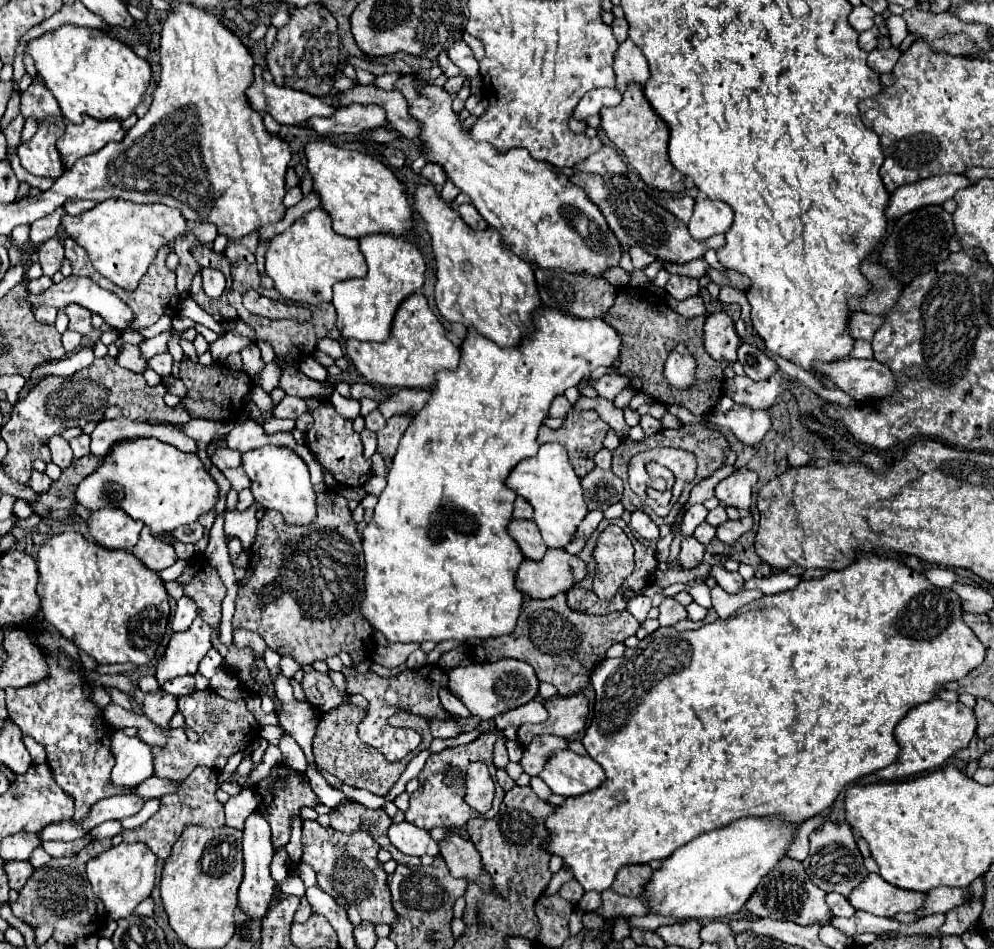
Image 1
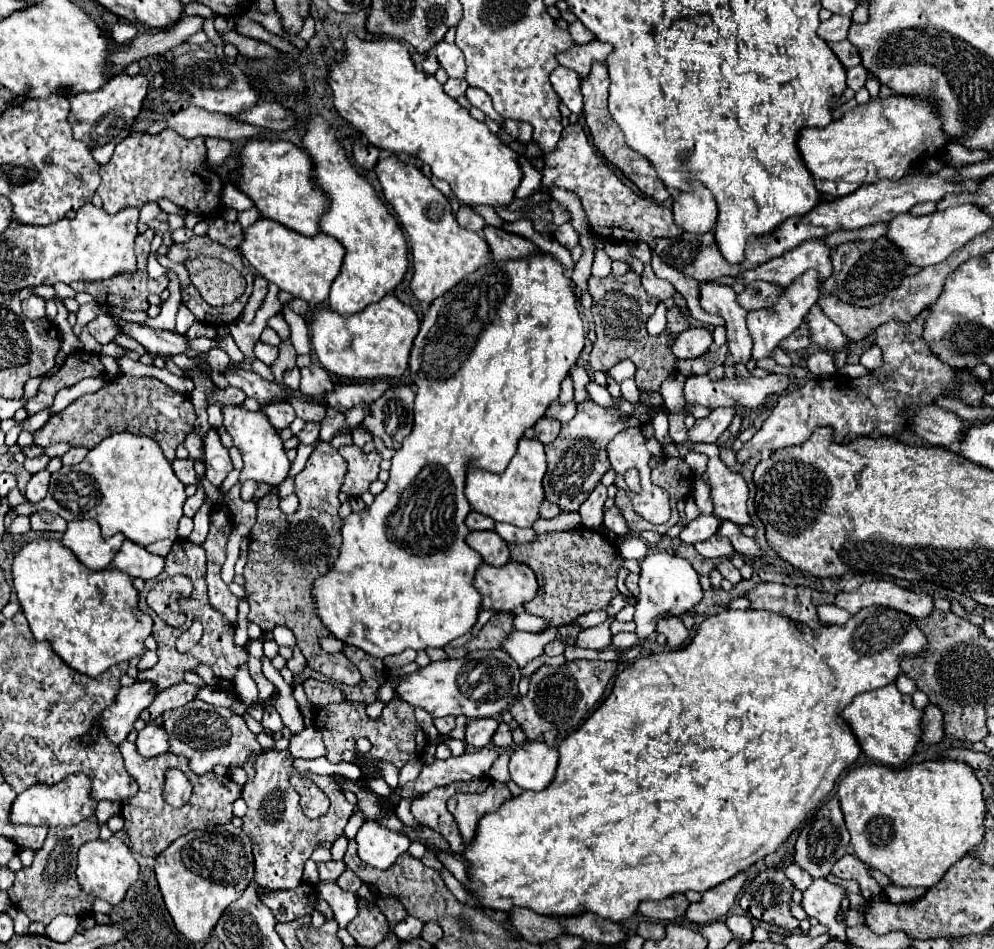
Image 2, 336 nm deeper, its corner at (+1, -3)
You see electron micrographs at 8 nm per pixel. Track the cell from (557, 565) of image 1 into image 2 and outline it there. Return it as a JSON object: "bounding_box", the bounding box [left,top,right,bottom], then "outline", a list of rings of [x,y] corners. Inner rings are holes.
{"bounding_box":[474,561,538,613],"outline":[[[510,561],[502,567],[482,563],[474,575],[474,587],[482,593],[482,609],[510,613],[530,601],[538,583],[528,565]]]}

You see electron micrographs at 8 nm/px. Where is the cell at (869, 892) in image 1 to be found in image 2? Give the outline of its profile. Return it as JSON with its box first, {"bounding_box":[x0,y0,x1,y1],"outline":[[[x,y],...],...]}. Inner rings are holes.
{"bounding_box":[802,879,846,931],"outline":[[[814,879],[812,885],[802,893],[802,909],[808,917],[818,919],[832,931],[832,925],[836,923],[836,911],[844,895],[846,891],[838,885],[826,879]]]}

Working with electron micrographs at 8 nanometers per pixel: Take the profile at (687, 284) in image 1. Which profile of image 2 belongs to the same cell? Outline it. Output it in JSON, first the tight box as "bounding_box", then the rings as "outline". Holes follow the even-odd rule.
{"bounding_box":[640,263,676,301],"outline":[[[646,263],[646,265],[644,265],[644,271],[642,271],[640,279],[642,279],[642,287],[646,289],[646,293],[648,293],[648,295],[658,297],[660,301],[670,299],[670,297],[674,297],[674,293],[676,293],[676,289],[674,289],[668,281],[658,279],[658,277],[654,275],[654,271],[652,271],[650,263]]]}

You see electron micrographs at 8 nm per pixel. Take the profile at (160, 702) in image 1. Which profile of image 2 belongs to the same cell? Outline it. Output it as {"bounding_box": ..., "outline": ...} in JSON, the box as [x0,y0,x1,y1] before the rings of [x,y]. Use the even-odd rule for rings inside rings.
{"bounding_box":[140,683,202,723],"outline":[[[176,683],[172,687],[168,687],[166,691],[158,693],[156,699],[152,701],[152,707],[144,709],[144,713],[140,713],[140,719],[144,719],[146,723],[154,721],[156,717],[160,717],[164,711],[168,709],[178,709],[182,705],[186,705],[188,701],[196,699],[198,691],[202,687],[200,685],[188,685],[188,683]]]}

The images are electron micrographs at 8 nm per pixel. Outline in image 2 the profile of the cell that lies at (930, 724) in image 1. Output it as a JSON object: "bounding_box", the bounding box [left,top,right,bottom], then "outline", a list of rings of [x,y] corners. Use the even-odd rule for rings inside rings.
{"bounding_box":[842,685,922,767],"outline":[[[884,685],[876,691],[868,691],[858,695],[844,711],[842,719],[848,723],[852,733],[856,735],[860,749],[864,755],[876,763],[900,767],[906,763],[920,741],[920,719],[922,711],[912,707],[912,699],[902,695],[896,685]]]}

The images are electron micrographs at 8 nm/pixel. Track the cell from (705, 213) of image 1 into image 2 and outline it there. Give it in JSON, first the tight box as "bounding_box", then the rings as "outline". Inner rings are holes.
{"bounding_box":[672,183,718,235],"outline":[[[692,183],[692,191],[682,191],[672,203],[674,223],[688,233],[702,235],[710,231],[718,217],[712,193],[702,183]]]}

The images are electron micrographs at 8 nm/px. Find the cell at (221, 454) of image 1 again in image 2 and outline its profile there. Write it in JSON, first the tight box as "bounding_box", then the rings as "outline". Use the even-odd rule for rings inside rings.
{"bounding_box":[172,459,196,485],"outline":[[[174,459],[172,461],[172,469],[176,473],[176,477],[184,483],[184,485],[190,485],[196,481],[196,475],[194,475],[194,461],[192,459]]]}

